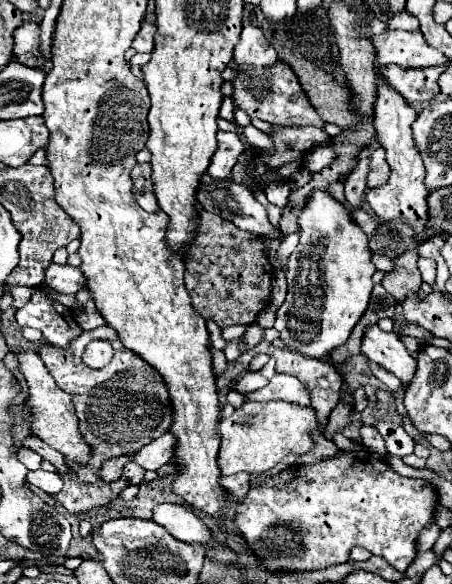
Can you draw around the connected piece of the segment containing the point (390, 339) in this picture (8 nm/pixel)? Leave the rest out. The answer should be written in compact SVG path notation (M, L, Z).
M370 324L362 338L362 354L396 374L404 384L410 384L416 372L416 360L408 354L398 334L384 332L376 324Z

